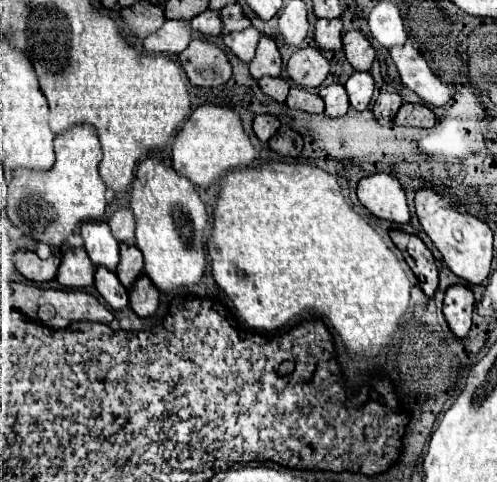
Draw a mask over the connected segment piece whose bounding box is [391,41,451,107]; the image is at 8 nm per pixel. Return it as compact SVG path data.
M407 41L403 47L391 49L391 59L397 65L401 81L415 91L423 103L431 107L445 107L451 99L449 87L441 83L429 69L423 55Z

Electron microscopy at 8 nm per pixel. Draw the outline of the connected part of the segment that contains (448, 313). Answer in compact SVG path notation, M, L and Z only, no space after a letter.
M453 285L445 293L443 301L443 315L447 319L449 329L455 337L467 337L471 329L471 313L473 313L473 293L465 285Z

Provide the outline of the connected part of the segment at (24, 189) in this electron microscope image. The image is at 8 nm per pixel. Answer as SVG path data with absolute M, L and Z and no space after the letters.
M75 125L67 133L55 139L55 155L57 161L53 171L35 173L35 171L15 171L11 183L7 185L7 215L15 227L19 227L25 235L31 235L33 241L41 241L53 247L59 247L77 227L87 221L99 221L105 213L105 183L97 173L97 165L101 161L101 147L95 135L95 129L89 125Z

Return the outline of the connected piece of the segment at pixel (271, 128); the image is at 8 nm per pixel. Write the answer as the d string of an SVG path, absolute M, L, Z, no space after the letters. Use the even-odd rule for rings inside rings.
M257 115L253 121L253 131L261 143L267 143L271 135L279 129L279 125L279 119L275 119L273 115Z

